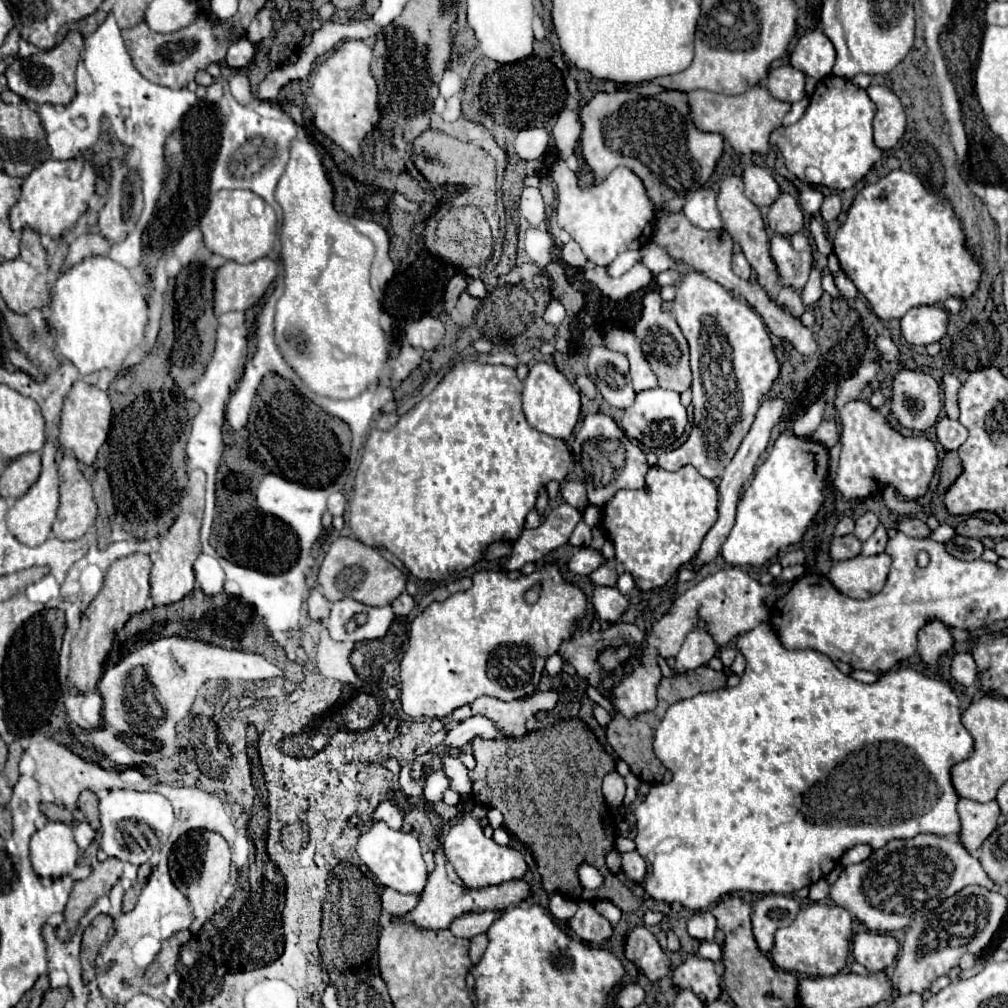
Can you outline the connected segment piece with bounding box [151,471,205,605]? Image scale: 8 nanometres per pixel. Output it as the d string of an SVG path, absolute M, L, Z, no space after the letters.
M193 471L189 473L187 487L183 489L183 495L181 495L181 513L171 525L169 533L161 539L161 547L153 557L151 599L155 605L169 605L169 603L181 601L193 589L193 583L195 583L193 561L201 553L199 529L201 529L201 519L203 519L203 505L205 505L205 473Z

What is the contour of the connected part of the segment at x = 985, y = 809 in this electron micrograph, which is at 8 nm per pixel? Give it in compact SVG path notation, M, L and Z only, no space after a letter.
M959 799L957 811L961 817L961 843L969 853L977 853L979 845L997 827L999 805L997 801L979 803L971 799Z

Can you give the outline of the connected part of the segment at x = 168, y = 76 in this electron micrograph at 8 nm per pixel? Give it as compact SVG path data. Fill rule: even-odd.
M199 15L193 25L167 35L153 33L145 23L139 23L123 31L123 41L133 59L135 69L145 79L171 89L181 89L195 79L197 71L207 69L207 65L221 63L225 59L227 47L231 45L231 39L227 39L229 29L229 25L217 25L217 21L209 15Z

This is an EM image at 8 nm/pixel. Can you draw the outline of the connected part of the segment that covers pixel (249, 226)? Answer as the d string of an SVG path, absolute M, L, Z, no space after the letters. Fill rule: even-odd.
M245 189L217 191L211 197L211 203L205 215L201 217L201 231L205 237L207 249L211 249L217 255L223 255L225 259L247 265L269 255L269 251L273 249L277 219L275 219L273 207L253 191L245 191Z

